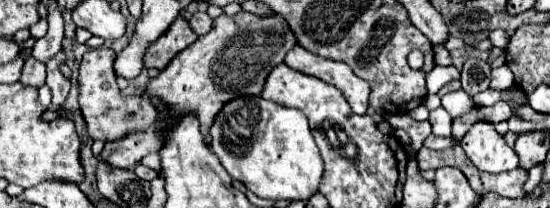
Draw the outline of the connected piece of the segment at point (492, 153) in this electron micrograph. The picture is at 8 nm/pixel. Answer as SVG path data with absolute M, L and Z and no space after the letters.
M475 123L463 137L461 147L473 165L481 171L501 173L519 165L519 157L511 147L507 147L505 139L493 129L491 123Z

